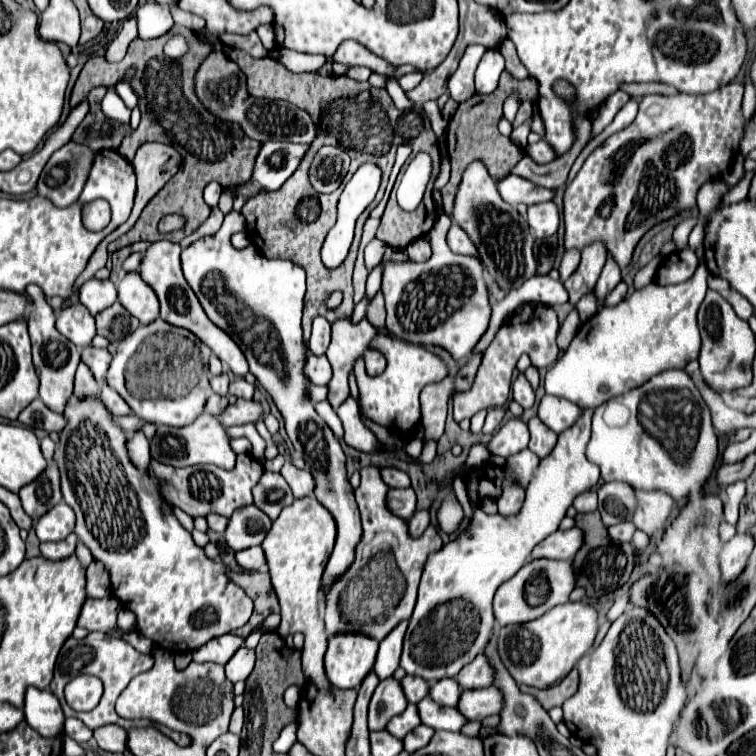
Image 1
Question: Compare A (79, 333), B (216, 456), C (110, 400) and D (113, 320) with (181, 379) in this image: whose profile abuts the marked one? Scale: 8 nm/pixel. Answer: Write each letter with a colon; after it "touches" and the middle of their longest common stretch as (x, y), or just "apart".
A: apart
B: touches (182, 425)
C: touches (119, 395)
D: touches (130, 333)

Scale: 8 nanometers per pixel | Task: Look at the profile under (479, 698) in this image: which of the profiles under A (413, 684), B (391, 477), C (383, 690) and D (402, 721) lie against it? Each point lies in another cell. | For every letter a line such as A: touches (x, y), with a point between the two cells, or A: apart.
A: apart
B: apart
C: apart
D: apart

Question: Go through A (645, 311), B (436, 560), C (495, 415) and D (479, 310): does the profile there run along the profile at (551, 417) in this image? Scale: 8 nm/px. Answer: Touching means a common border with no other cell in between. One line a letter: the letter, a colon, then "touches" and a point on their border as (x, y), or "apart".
A: touches (564, 398)
B: touches (572, 423)
C: apart
D: apart

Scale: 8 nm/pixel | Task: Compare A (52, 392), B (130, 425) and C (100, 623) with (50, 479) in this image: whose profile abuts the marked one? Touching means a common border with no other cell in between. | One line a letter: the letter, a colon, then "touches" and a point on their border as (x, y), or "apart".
A: apart
B: apart
C: apart

